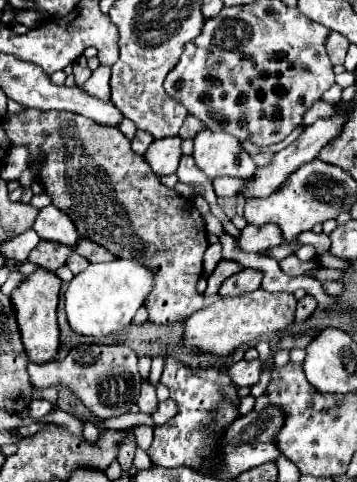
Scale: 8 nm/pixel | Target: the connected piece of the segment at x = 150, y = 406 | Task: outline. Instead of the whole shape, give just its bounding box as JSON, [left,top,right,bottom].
[138,381,158,415]

